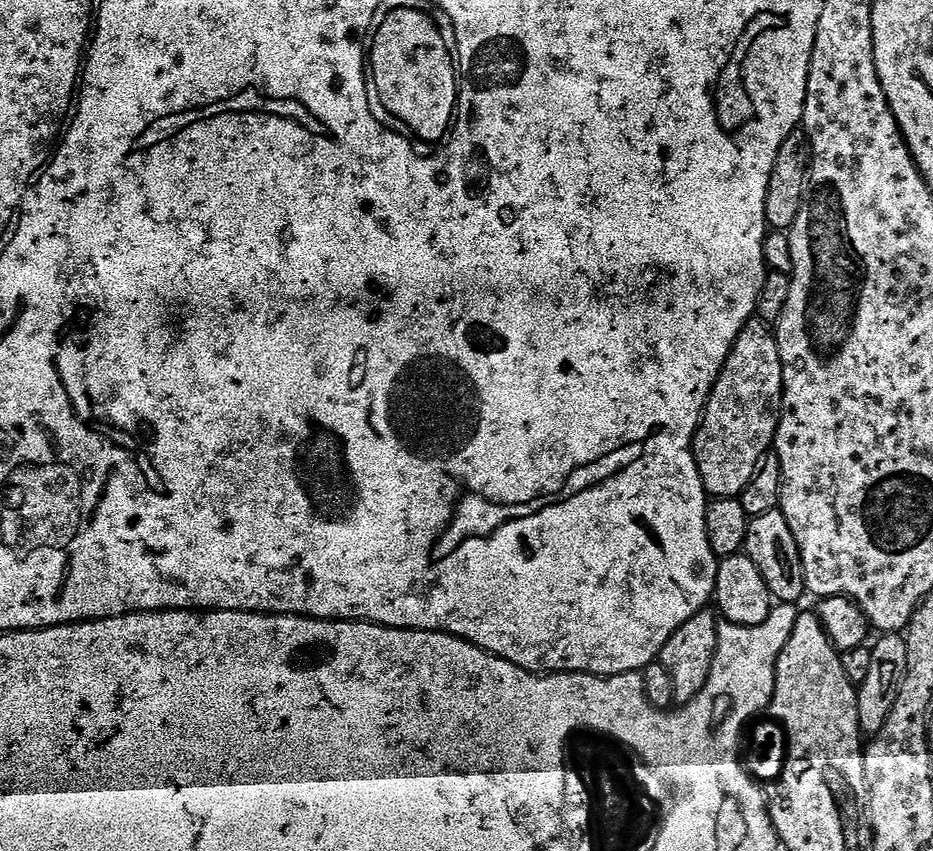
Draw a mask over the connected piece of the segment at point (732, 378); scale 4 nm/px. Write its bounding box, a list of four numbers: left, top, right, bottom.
[692,322,784,497]

